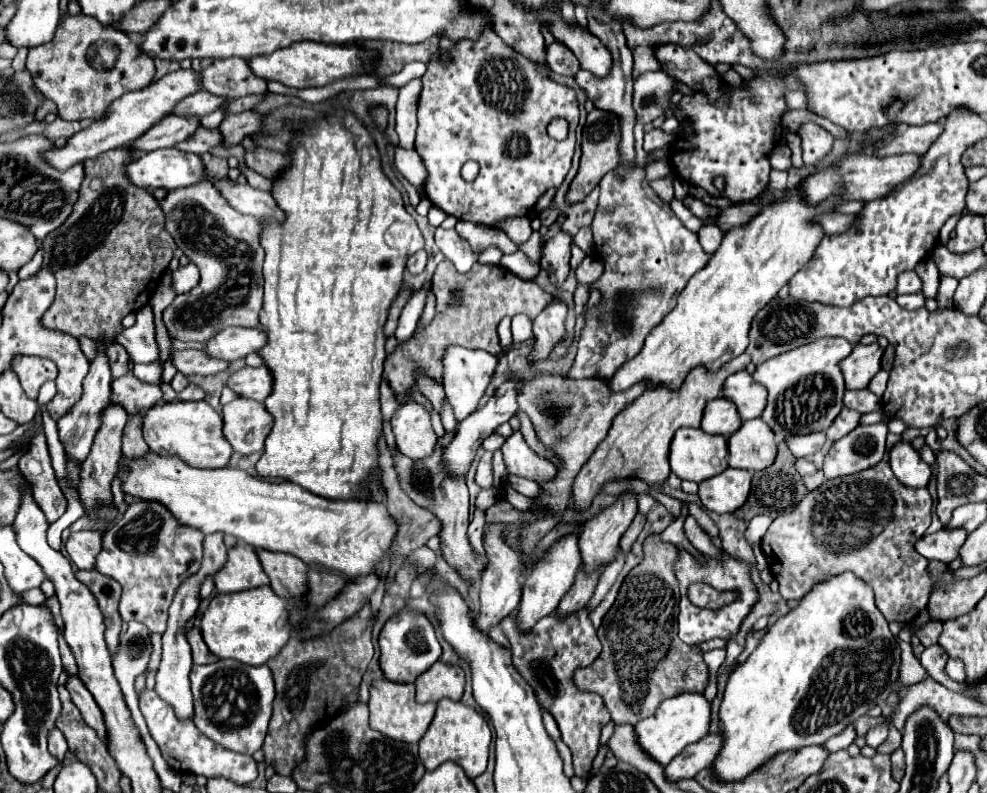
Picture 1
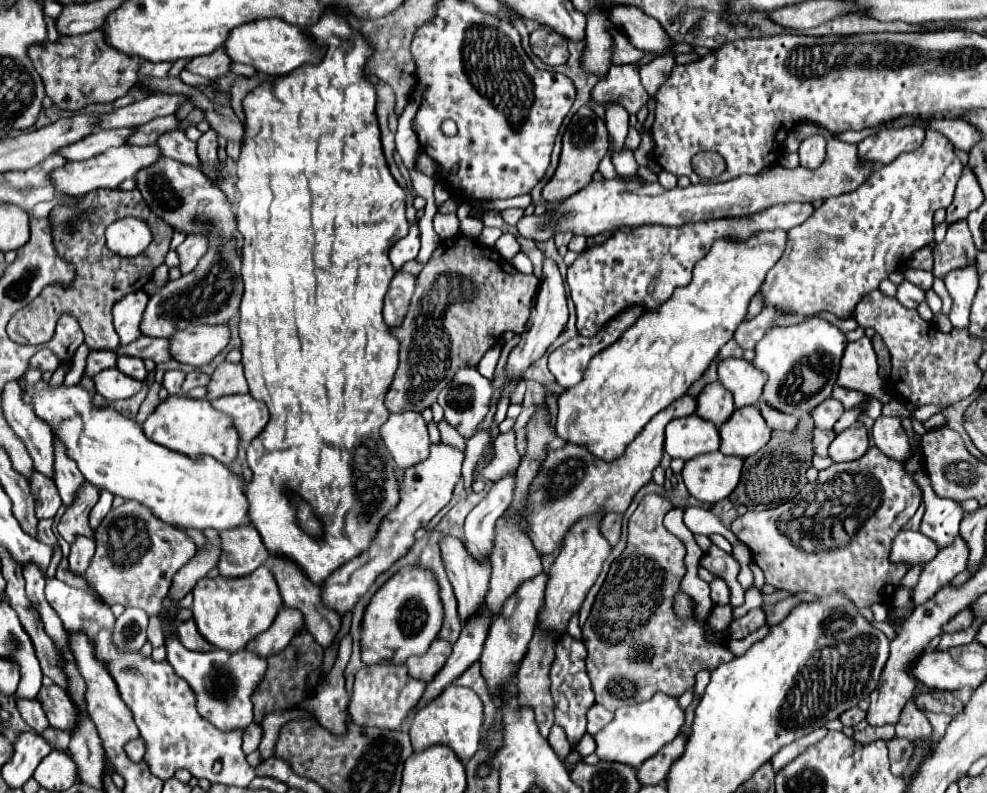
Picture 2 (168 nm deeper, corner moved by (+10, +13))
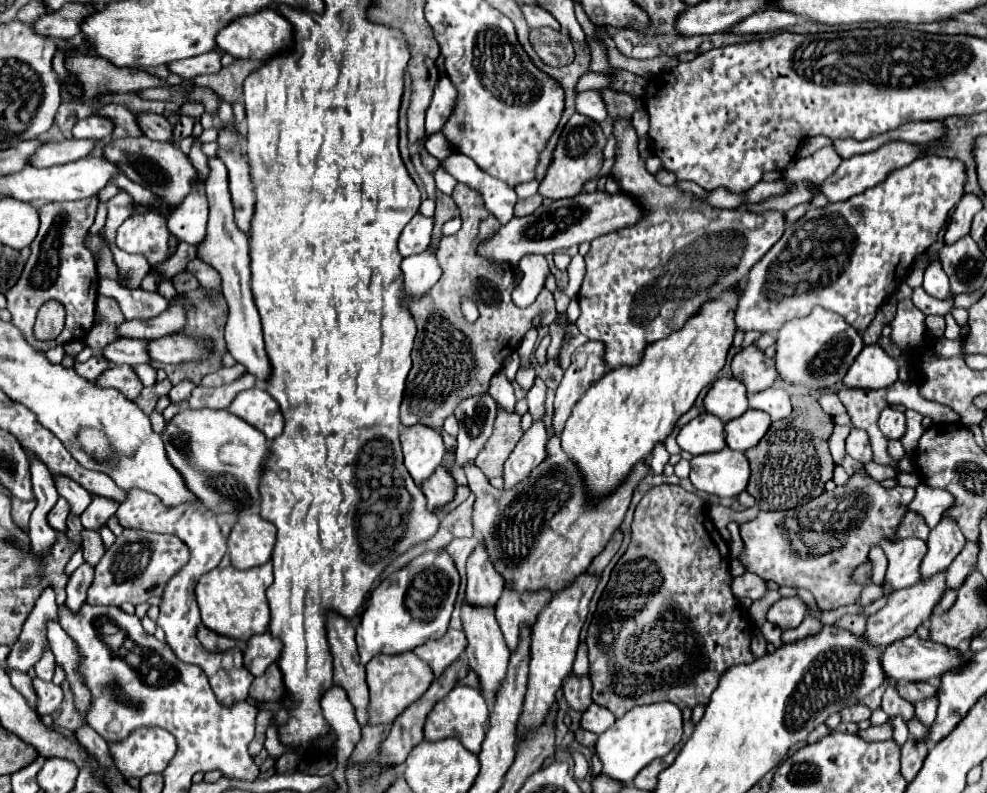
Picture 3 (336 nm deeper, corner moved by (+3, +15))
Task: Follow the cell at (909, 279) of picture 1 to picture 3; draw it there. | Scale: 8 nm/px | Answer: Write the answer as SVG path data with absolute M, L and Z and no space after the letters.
M932 261L924 273L924 291L936 299L952 299L952 291L950 291L950 281L948 275L944 273L940 261Z

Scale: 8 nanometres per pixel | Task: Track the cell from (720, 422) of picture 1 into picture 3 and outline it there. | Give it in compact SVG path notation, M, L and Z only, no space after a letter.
M720 377L710 387L704 399L704 407L708 413L720 417L722 423L728 423L730 419L740 417L748 409L746 387L734 377L732 379Z

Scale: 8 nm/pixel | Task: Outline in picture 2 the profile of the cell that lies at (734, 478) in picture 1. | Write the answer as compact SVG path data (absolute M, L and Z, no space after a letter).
M721 451L699 455L685 463L683 481L689 493L703 503L717 503L731 495L741 477L743 459L721 455Z

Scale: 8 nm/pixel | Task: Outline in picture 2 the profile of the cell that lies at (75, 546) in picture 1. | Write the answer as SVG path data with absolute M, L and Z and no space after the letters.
M77 535L77 539L71 543L71 553L69 553L69 567L73 573L85 573L85 569L89 567L89 561L95 553L95 541L85 537L85 535Z

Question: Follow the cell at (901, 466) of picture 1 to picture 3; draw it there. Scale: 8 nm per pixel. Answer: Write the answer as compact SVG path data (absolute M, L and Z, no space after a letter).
M886 407L882 413L880 413L880 421L878 421L878 427L880 431L888 437L888 439L900 439L906 431L906 417L902 411L898 409L892 409L892 407Z

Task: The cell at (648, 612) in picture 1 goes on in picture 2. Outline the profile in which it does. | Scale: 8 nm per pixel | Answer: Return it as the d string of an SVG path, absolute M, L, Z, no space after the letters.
M661 495L643 497L629 521L627 547L621 557L611 563L607 579L595 597L591 615L583 625L587 675L591 679L597 703L609 711L617 711L623 705L643 703L645 697L651 699L659 689L671 697L681 697L691 685L695 685L695 675L699 669L715 669L719 663L725 663L733 657L721 643L707 643L703 639L705 629L709 627L699 625L695 617L677 619L673 613L673 595L679 591L679 583L685 575L685 545L663 525L663 517L671 509L673 505L669 499L663 499Z

